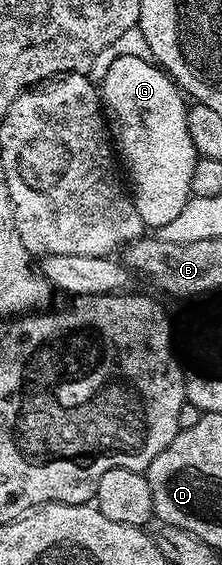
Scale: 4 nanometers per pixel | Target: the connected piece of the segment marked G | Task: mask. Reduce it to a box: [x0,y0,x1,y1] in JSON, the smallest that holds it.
[100,55,200,229]

